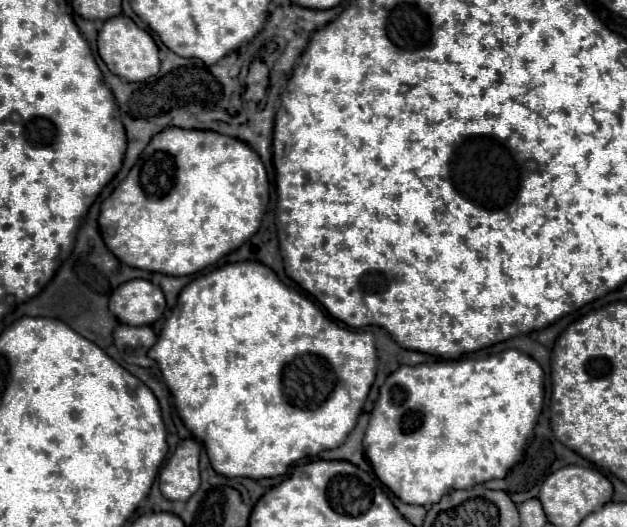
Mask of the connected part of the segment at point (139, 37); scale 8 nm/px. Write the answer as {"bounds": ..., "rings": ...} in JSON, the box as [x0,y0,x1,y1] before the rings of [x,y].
{"bounds":[98,16,160,82],"rings":[[[114,16],[104,22],[102,30],[98,32],[98,54],[108,66],[108,70],[128,82],[140,82],[146,80],[154,74],[158,74],[160,68],[160,58],[158,58],[158,46],[154,38],[138,28],[132,18],[128,16]]]}

